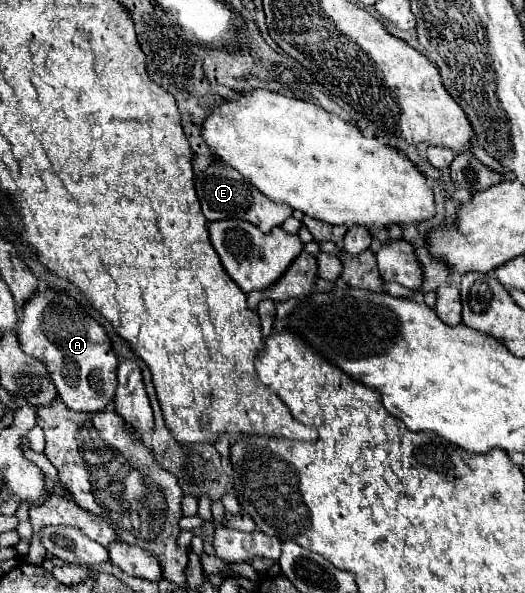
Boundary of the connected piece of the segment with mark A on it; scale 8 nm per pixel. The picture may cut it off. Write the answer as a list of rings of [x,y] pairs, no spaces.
[[[45,289],[45,291],[37,291],[29,301],[27,301],[27,305],[25,305],[25,309],[23,309],[23,321],[19,319],[19,327],[17,327],[17,335],[19,335],[19,341],[21,341],[21,349],[27,353],[27,355],[31,355],[31,357],[35,357],[35,359],[39,359],[45,367],[47,367],[47,371],[49,371],[49,375],[51,375],[51,379],[53,379],[53,383],[55,383],[55,387],[57,387],[57,391],[59,391],[59,397],[61,397],[61,401],[69,407],[69,409],[73,409],[73,411],[85,411],[85,413],[97,413],[97,411],[103,411],[111,401],[113,401],[113,395],[115,395],[115,387],[117,387],[117,365],[119,365],[119,361],[117,361],[117,357],[115,357],[115,353],[111,351],[111,343],[109,343],[109,337],[105,335],[105,331],[103,331],[103,327],[95,321],[95,319],[91,319],[83,309],[81,309],[81,305],[79,305],[79,301],[75,301],[75,299],[71,299],[71,297],[67,297],[65,293],[57,293],[57,291],[51,291],[51,289]]]

